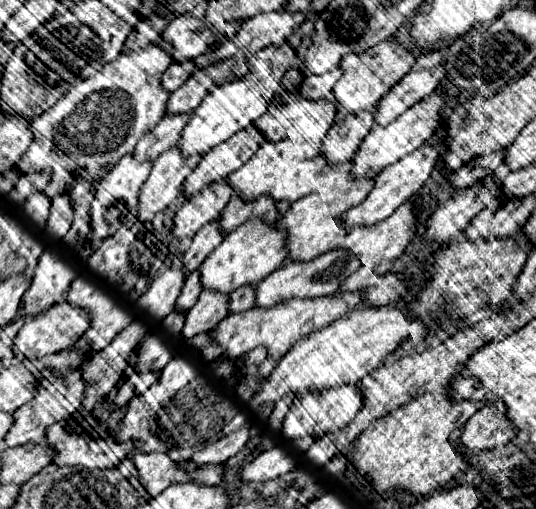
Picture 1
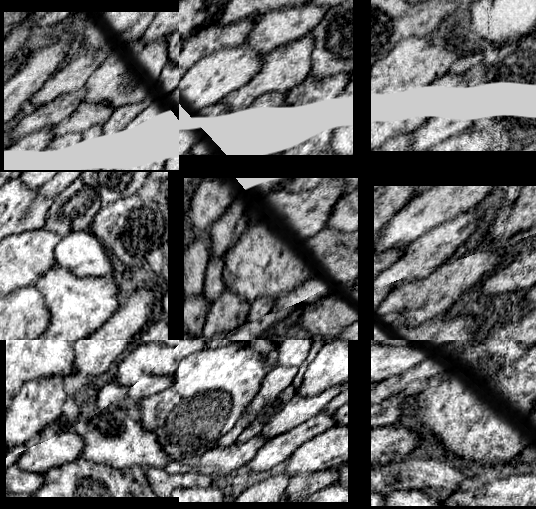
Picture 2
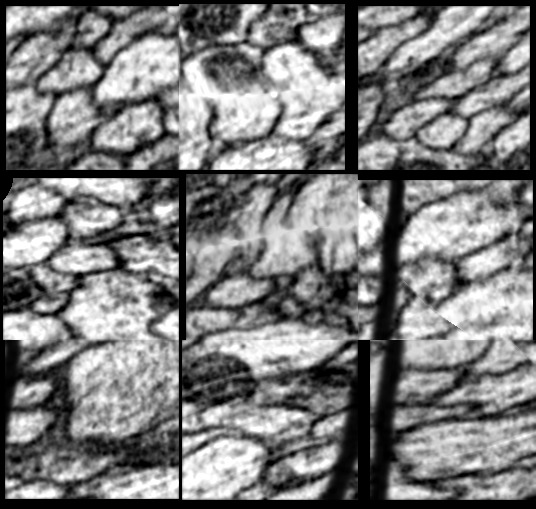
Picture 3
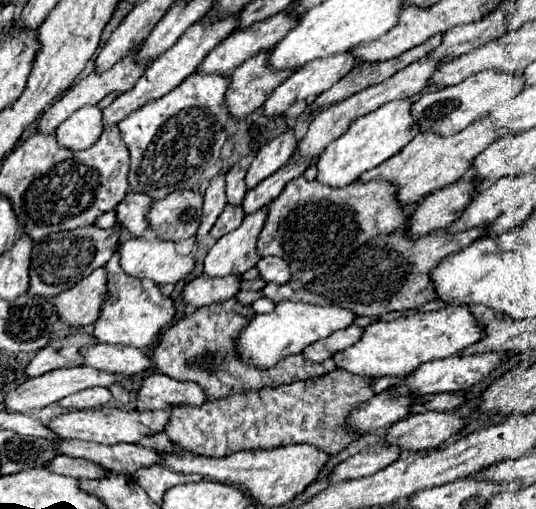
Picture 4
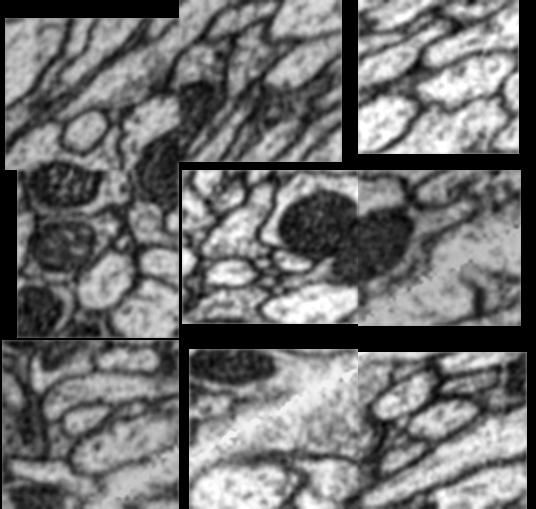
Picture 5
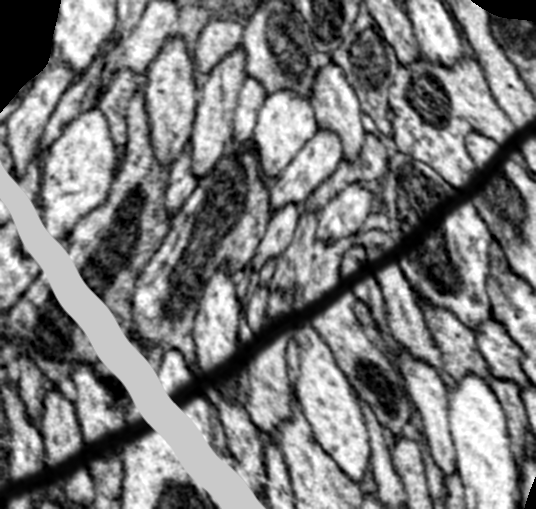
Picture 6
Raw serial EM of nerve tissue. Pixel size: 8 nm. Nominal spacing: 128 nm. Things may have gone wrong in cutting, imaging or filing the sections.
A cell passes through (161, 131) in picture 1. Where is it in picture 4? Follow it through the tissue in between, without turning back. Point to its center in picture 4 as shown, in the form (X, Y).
(241, 45)

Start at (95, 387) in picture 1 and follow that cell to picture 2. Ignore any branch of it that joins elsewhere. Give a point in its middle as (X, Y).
(93, 352)

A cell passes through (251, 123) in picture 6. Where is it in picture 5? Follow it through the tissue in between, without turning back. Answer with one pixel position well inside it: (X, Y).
(139, 361)

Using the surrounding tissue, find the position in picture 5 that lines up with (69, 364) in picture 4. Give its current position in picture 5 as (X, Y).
(56, 378)

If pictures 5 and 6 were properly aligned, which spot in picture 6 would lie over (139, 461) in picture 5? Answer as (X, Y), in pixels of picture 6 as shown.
(154, 70)

